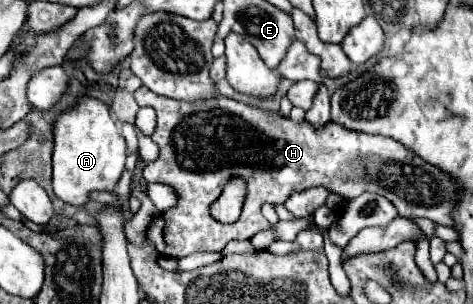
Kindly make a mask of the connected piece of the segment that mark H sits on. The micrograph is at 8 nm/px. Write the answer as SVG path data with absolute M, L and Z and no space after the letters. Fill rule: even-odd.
M141 86L135 90L135 102L139 106L151 106L157 112L157 128L151 140L159 146L159 158L143 168L143 178L147 182L163 182L177 190L179 204L177 208L155 216L147 228L147 236L155 242L155 248L161 256L183 258L193 252L221 252L231 240L251 240L259 230L269 228L271 224L263 218L261 206L265 202L283 204L293 192L307 188L323 186L345 198L355 198L363 192L375 192L385 196L401 216L419 216L429 218L437 224L453 228L453 206L457 204L457 184L445 176L445 172L429 166L429 162L417 158L411 150L405 150L401 142L393 138L381 138L373 134L361 134L353 130L343 130L335 122L329 122L321 130L313 130L307 122L295 124L281 114L269 114L249 104L235 102L231 98L211 98L207 102L181 102L165 96L153 94L149 88ZM229 178L243 178L247 182L247 194L241 218L235 224L221 224L209 218L209 206L221 196Z

